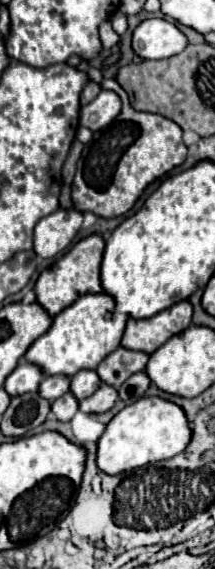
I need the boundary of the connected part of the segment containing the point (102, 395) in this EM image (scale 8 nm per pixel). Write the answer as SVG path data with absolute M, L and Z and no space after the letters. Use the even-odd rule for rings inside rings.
M101 385L91 397L83 399L79 403L79 411L83 413L105 413L109 411L115 401L117 401L117 389L115 387L109 387L109 385Z

